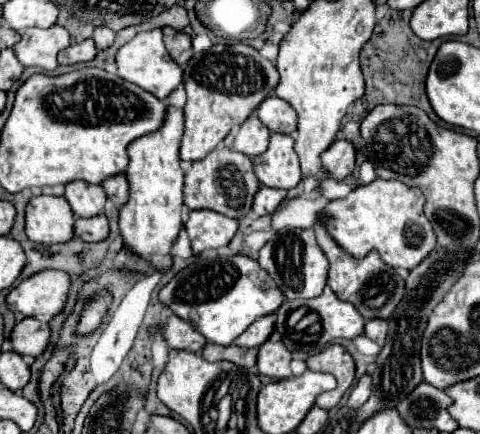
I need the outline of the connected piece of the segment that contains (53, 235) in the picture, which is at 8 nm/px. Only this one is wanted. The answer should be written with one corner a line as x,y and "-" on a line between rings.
37,195
25,209
25,233
31,241
51,245
73,237
73,211
65,197

